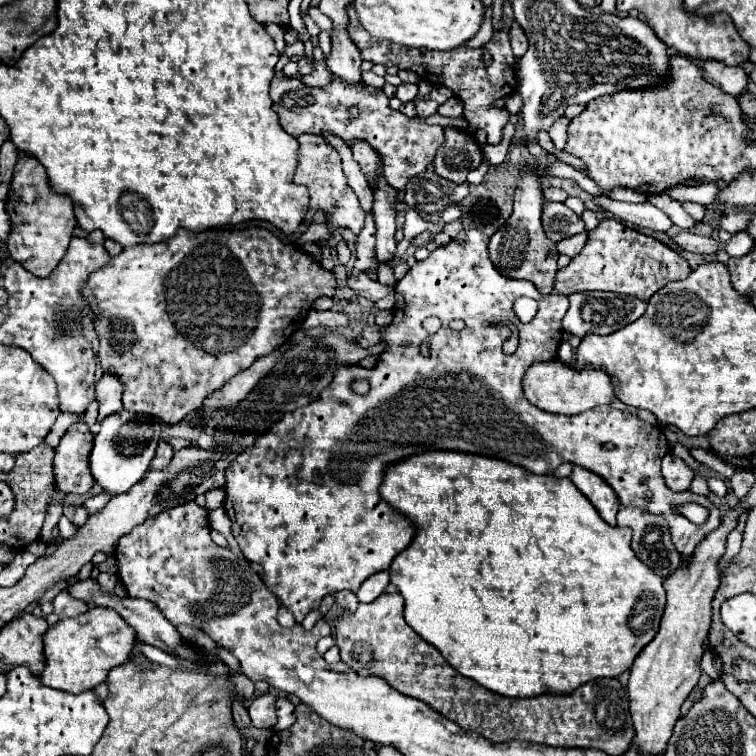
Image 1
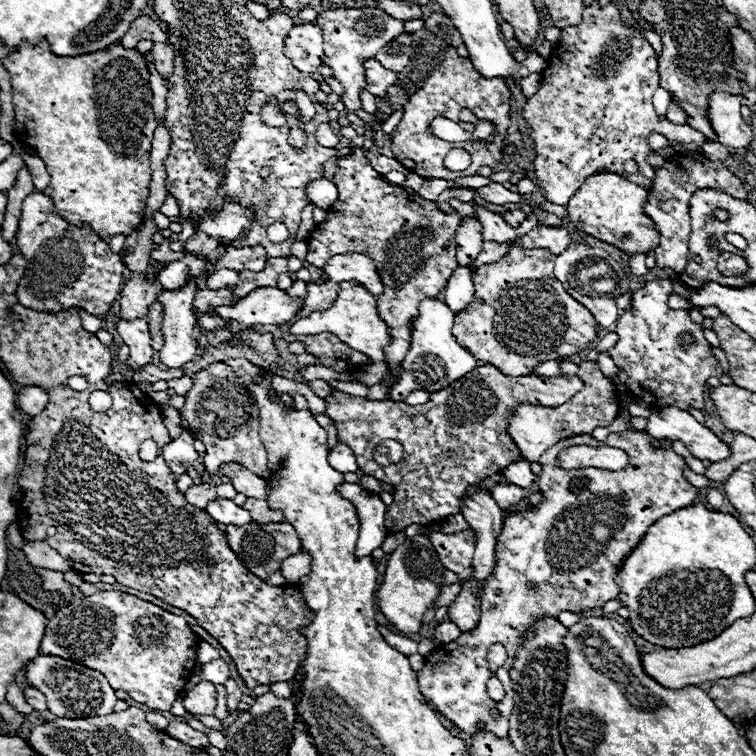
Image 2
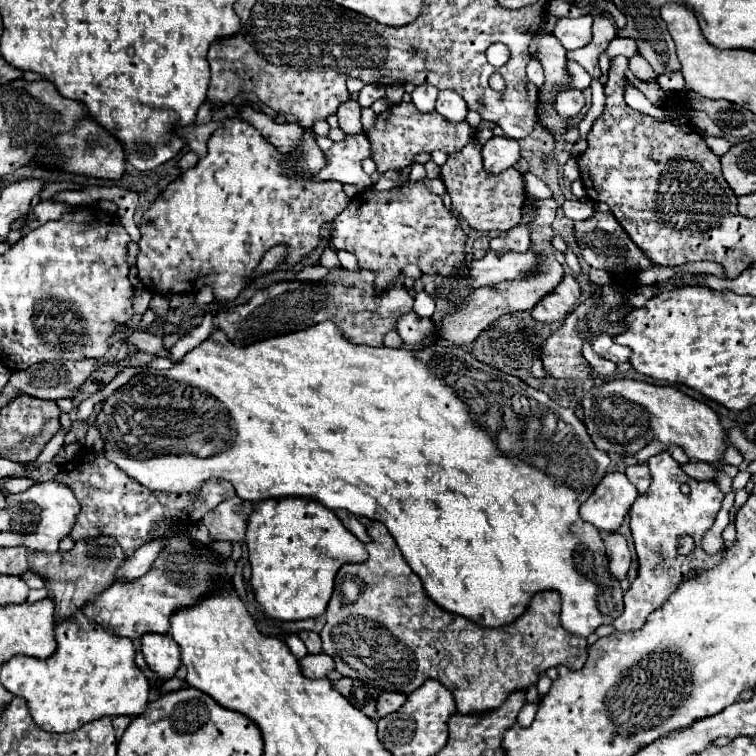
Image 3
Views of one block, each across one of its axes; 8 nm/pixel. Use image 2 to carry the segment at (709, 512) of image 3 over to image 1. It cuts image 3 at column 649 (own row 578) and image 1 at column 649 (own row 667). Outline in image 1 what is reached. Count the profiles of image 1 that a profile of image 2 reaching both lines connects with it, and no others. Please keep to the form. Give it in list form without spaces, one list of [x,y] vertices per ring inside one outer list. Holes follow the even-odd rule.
[[[468,230],[466,232],[466,244],[458,244],[458,242],[452,242],[448,246],[440,246],[436,248],[426,260],[422,262],[416,262],[408,274],[396,284],[396,306],[394,306],[394,320],[388,324],[386,332],[382,334],[382,338],[388,342],[388,350],[380,354],[378,362],[374,368],[362,368],[362,366],[348,366],[348,364],[340,364],[334,372],[334,378],[332,382],[320,392],[320,396],[316,400],[312,400],[308,406],[302,406],[294,412],[288,412],[284,414],[282,420],[278,420],[274,424],[274,428],[270,428],[266,434],[258,436],[256,442],[246,448],[242,454],[238,454],[238,458],[228,466],[226,470],[226,500],[224,500],[224,508],[226,508],[226,514],[230,516],[232,520],[232,532],[238,540],[238,546],[242,550],[242,554],[254,562],[254,564],[260,564],[264,568],[264,584],[266,588],[270,588],[270,592],[280,600],[280,604],[296,618],[296,622],[302,622],[306,614],[310,614],[312,610],[318,610],[320,608],[320,602],[326,594],[334,594],[338,590],[358,590],[360,584],[380,572],[380,570],[388,570],[394,556],[398,552],[402,552],[402,548],[406,548],[406,544],[410,544],[412,536],[414,536],[414,526],[410,524],[410,520],[406,520],[406,516],[402,516],[400,512],[394,512],[394,508],[390,508],[388,504],[384,504],[378,496],[378,486],[382,482],[382,470],[390,464],[390,462],[398,462],[410,454],[418,454],[418,452],[424,452],[424,450],[460,450],[460,452],[472,452],[472,454],[482,454],[482,456],[490,456],[490,458],[500,458],[500,460],[506,460],[506,462],[512,462],[512,464],[518,464],[534,474],[550,474],[554,472],[562,462],[572,462],[576,466],[582,466],[586,470],[592,470],[596,472],[598,476],[602,476],[610,486],[612,490],[618,494],[620,502],[624,506],[634,506],[634,508],[644,508],[652,514],[660,514],[666,522],[668,522],[668,528],[670,528],[670,534],[672,534],[672,542],[676,546],[676,550],[684,556],[684,558],[690,558],[696,550],[696,546],[712,532],[716,530],[720,524],[722,524],[722,516],[720,516],[720,508],[716,508],[706,496],[698,496],[690,490],[686,492],[670,492],[670,488],[666,488],[664,484],[664,478],[660,474],[660,460],[668,454],[670,450],[670,444],[664,436],[664,432],[658,428],[658,426],[652,426],[648,422],[642,422],[638,416],[632,416],[628,412],[620,412],[620,410],[614,410],[612,406],[598,406],[598,408],[592,408],[592,410],[586,410],[582,414],[576,414],[576,416],[562,416],[562,414],[550,414],[550,412],[544,412],[540,408],[536,408],[534,404],[530,404],[524,396],[524,388],[522,388],[522,378],[526,374],[526,370],[534,364],[534,362],[540,362],[540,360],[556,360],[558,358],[558,346],[560,346],[560,340],[562,340],[562,326],[560,326],[560,320],[562,316],[566,314],[568,310],[568,298],[564,294],[540,294],[538,288],[534,288],[534,284],[530,284],[528,280],[512,280],[512,278],[504,278],[492,264],[490,256],[488,256],[488,236],[480,230]],[[520,296],[528,296],[528,298],[538,298],[538,314],[534,316],[534,320],[530,320],[528,324],[520,322],[518,316],[514,314],[514,302],[516,298]],[[428,316],[436,316],[442,320],[442,328],[436,332],[436,334],[428,334],[424,328],[422,328],[422,320],[426,320]],[[452,320],[464,320],[464,328],[462,330],[452,330],[450,328],[450,322]],[[512,330],[518,330],[518,338],[520,338],[520,344],[518,344],[518,350],[514,354],[504,354],[502,346],[504,342],[512,336]],[[428,340],[430,342],[430,356],[422,356],[420,350],[418,350],[418,344]],[[358,378],[364,378],[370,382],[370,390],[368,394],[358,394],[352,390],[352,382],[358,380]],[[652,490],[654,498],[652,500],[646,500],[646,492]],[[688,502],[696,502],[700,506],[704,506],[710,516],[704,524],[694,524],[690,522],[686,516],[682,516],[678,512],[680,506],[688,504]]]

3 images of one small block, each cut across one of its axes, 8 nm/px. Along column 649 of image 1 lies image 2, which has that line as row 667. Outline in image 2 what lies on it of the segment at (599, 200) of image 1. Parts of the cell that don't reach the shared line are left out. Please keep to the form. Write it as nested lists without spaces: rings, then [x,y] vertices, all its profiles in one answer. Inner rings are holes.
[[[222,658],[208,662],[208,664],[202,666],[200,678],[202,678],[202,680],[208,680],[208,682],[212,682],[212,684],[226,684],[226,680],[230,678],[228,664],[226,664]]]

